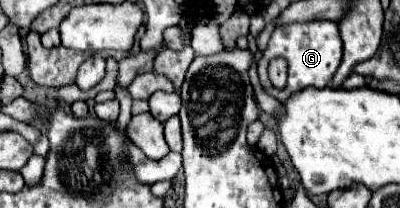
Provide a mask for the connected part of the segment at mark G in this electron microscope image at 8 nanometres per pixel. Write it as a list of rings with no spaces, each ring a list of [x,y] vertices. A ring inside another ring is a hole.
[[[313,20],[309,24],[277,26],[271,34],[271,40],[269,40],[259,64],[257,64],[259,66],[259,78],[261,78],[265,92],[275,96],[279,102],[283,102],[293,92],[299,92],[301,88],[307,88],[307,86],[317,86],[317,88],[331,86],[331,78],[335,76],[335,72],[341,64],[341,56],[343,56],[343,44],[341,44],[341,38],[339,38],[337,22]],[[277,56],[283,56],[289,62],[289,76],[287,76],[287,84],[285,84],[283,90],[275,88],[271,84],[271,80],[267,78],[267,66]]]

